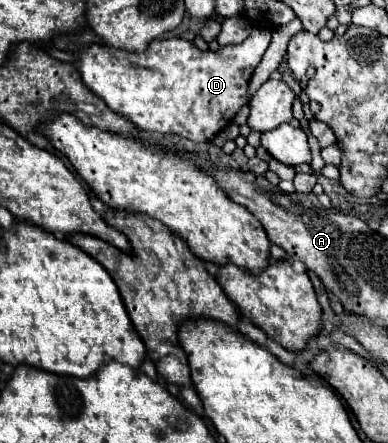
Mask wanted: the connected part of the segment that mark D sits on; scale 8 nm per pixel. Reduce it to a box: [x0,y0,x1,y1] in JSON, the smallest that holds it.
[70,28,272,142]

